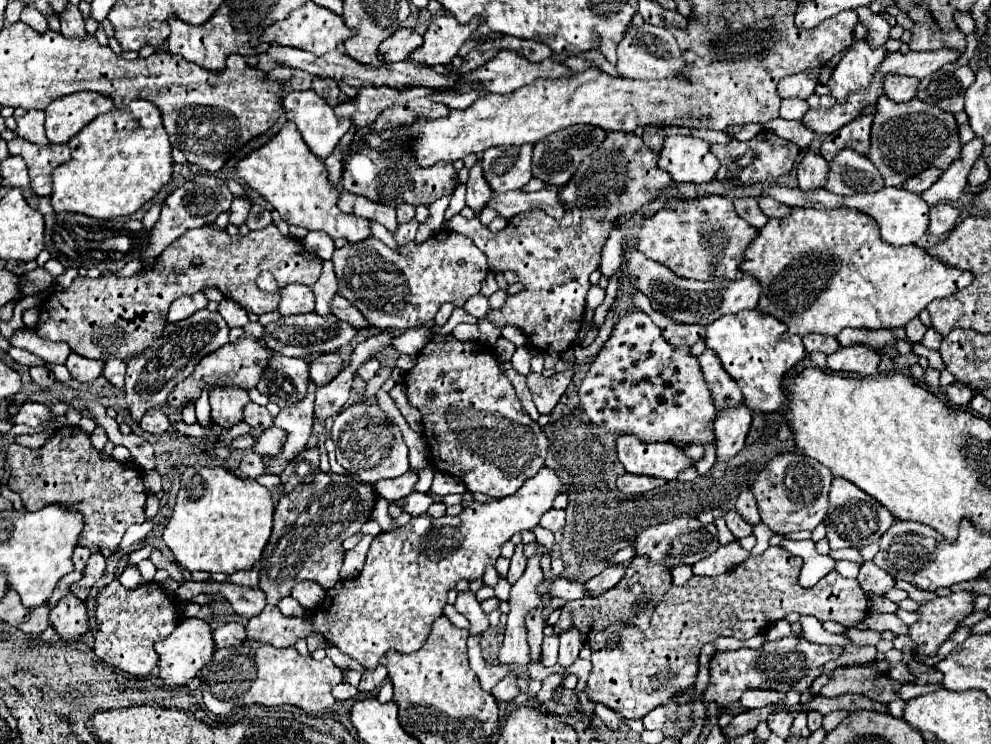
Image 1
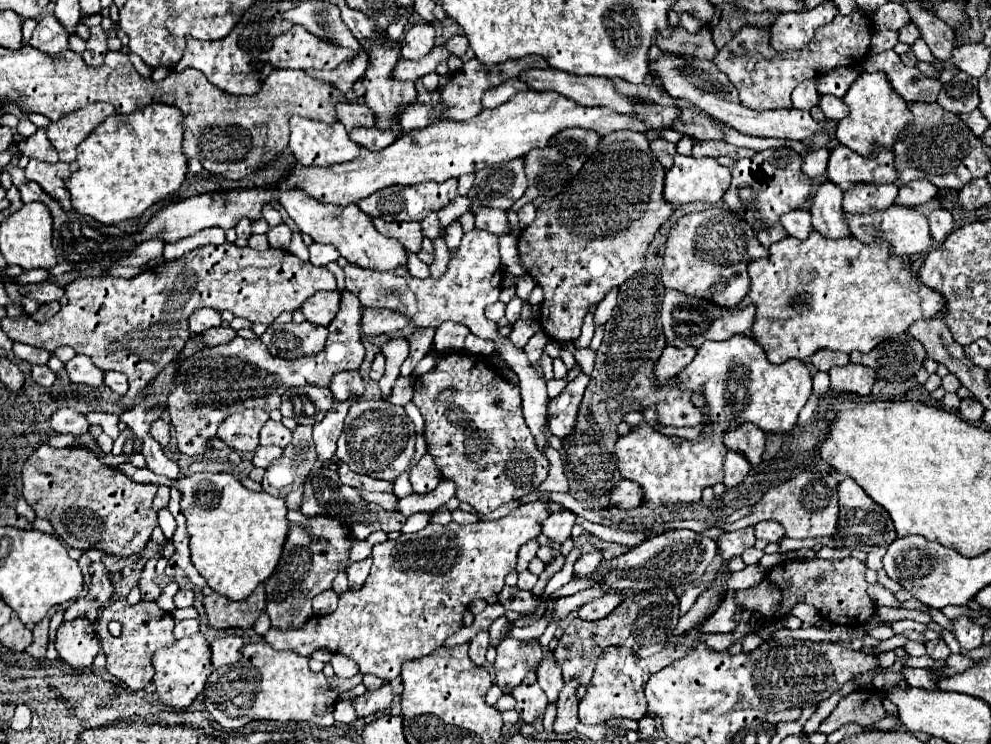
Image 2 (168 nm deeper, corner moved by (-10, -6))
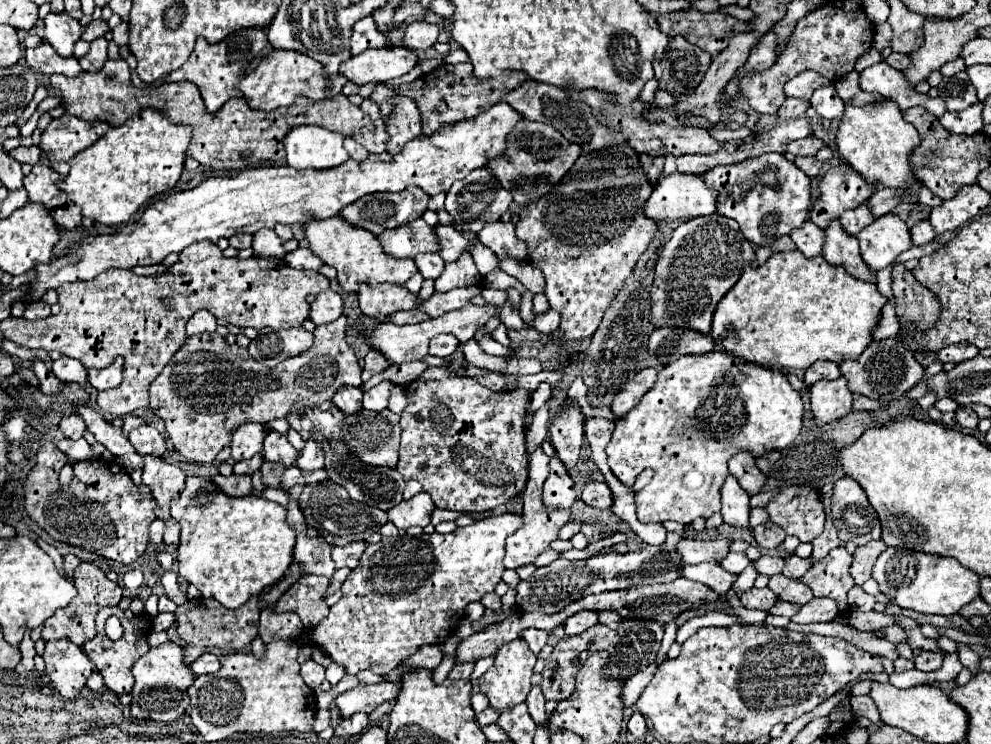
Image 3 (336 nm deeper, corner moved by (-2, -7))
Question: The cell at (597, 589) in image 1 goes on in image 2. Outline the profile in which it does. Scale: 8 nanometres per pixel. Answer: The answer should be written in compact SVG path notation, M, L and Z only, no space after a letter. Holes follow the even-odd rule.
M607 591L603 597L583 605L577 611L577 615L583 621L599 621L599 619L607 617L615 607L617 607L617 591Z

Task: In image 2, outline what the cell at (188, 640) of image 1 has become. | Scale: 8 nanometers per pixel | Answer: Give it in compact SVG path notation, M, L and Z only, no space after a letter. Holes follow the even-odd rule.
M195 633L191 637L183 637L175 641L171 647L161 647L153 653L153 669L155 669L153 685L155 685L157 699L167 709L181 711L195 701L195 697L203 691L207 677L213 673L209 643L201 633Z

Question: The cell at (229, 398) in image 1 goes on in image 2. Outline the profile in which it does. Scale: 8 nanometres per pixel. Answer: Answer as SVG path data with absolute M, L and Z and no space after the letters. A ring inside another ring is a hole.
M245 409L241 413L229 415L219 425L219 439L225 441L235 451L255 451L259 447L259 431L269 421L269 415L261 409Z

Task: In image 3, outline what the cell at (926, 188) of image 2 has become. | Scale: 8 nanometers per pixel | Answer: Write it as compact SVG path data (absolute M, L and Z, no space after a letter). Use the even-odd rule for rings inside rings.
M879 188L871 198L869 198L869 208L873 212L873 216L883 216L883 214L889 214L893 212L901 202L903 202L905 194L901 194L901 190L897 188Z

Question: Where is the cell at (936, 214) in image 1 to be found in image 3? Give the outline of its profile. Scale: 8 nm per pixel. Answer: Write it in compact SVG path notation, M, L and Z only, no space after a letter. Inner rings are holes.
M921 220L921 222L917 222L917 224L911 228L911 240L913 240L915 246L929 244L929 242L933 242L935 236L937 236L937 234L935 234L935 230L933 230L933 226L931 226L929 220Z

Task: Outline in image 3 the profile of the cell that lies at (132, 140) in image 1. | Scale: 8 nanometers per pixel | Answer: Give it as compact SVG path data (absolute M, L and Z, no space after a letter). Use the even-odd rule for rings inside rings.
M143 108L125 124L113 126L93 146L75 154L71 158L71 170L59 182L59 188L67 192L83 216L93 222L107 226L129 222L149 198L169 192L177 184L189 140L189 126L171 124L159 110Z

